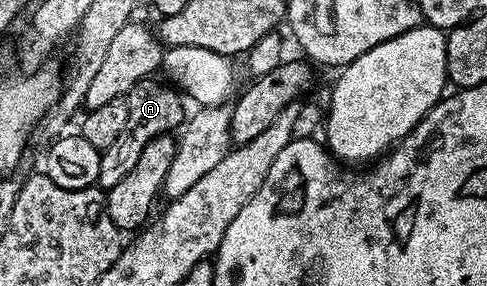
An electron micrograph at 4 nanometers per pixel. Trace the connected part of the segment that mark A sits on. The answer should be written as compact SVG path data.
M147 78L132 86L132 90L126 93L124 99L128 106L128 126L124 134L120 134L120 138L112 142L112 146L101 149L100 178L97 187L109 190L116 186L116 182L128 178L128 174L136 166L136 161L140 159L140 154L144 154L144 146L148 146L152 138L173 133L183 127L188 116L188 111L186 112L185 106L182 105L183 97L177 87L166 84L161 84L158 78Z

